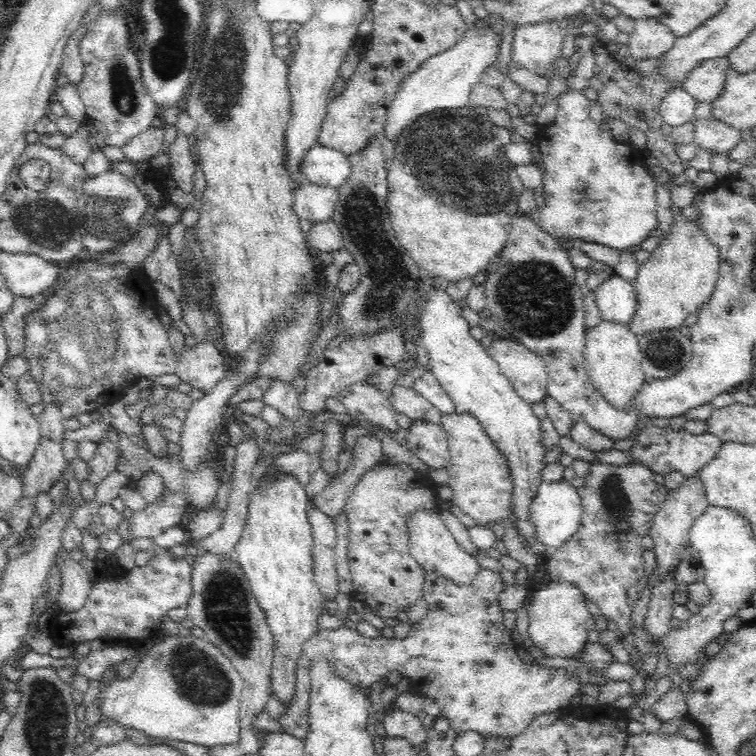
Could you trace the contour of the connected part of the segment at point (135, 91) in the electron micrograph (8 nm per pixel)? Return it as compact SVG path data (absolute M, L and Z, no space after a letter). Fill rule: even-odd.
M102 12L81 41L80 56L84 64L84 80L78 86L85 106L85 116L104 138L105 146L122 148L131 138L142 134L155 117L155 106L140 80L136 49L129 42L126 19L115 12Z

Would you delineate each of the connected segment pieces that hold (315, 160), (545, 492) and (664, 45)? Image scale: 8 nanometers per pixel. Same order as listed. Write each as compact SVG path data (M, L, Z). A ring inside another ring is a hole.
M319 143L306 154L304 170L307 182L341 187L350 178L352 165L342 150Z
M568 481L558 484L541 482L528 504L526 523L530 525L533 535L531 538L550 550L560 550L564 543L578 530L581 522L582 507L576 491Z
M640 19L635 21L626 46L635 59L653 60L670 50L674 38L676 36L656 19Z

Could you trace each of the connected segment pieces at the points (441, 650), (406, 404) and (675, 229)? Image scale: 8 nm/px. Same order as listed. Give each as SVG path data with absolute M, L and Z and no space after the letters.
M478 566L475 575L467 583L459 583L446 578L442 573L429 570L423 574L423 598L428 605L428 611L418 623L411 625L408 638L398 640L379 636L366 638L357 630L341 626L336 630L318 629L309 636L303 644L300 656L296 661L295 691L293 698L285 705L286 712L278 718L278 726L283 734L290 734L298 739L306 736L307 706L309 699L309 666L319 656L328 657L337 666L338 673L352 685L360 688L370 687L374 682L388 676L390 670L398 670L403 676L417 681L422 679L422 695L433 698L444 712L450 729L459 734L466 731L476 731L482 737L490 736L512 739L526 729L526 726L544 713L556 711L569 706L570 701L580 695L581 684L578 678L567 678L563 669L541 668L538 665L522 662L518 656L518 647L512 643L511 634L506 629L498 596L502 594L506 584L502 571L504 569L489 569Z
M395 386L390 398L398 413L404 414L411 422L423 422L441 426L442 411L437 406L430 404L425 398L418 396L412 387L404 388Z
M672 207L671 223L668 225L668 234L656 246L650 258L641 264L635 282L638 291L639 306L634 319L628 324L638 336L640 333L655 329L678 329L688 318L688 315L699 312L700 308L710 299L714 288L720 279L720 250L702 229L698 221L688 220L686 214Z

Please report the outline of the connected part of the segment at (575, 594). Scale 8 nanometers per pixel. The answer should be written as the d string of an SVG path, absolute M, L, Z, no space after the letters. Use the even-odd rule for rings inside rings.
M552 582L544 590L533 593L526 608L529 614L528 638L534 646L532 656L535 656L538 650L538 654L546 658L560 658L560 660L575 658L587 641L589 630L586 619L590 613L586 608L583 592L570 583L554 584Z

